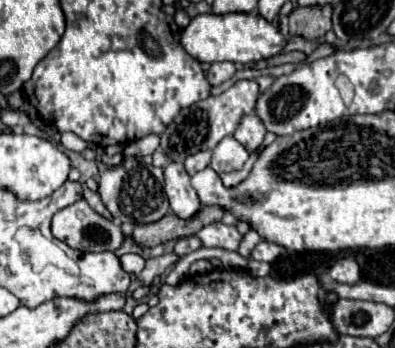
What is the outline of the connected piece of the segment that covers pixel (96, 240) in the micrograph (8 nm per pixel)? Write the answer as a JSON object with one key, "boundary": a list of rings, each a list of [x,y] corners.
{"boundary":[[[84,198],[54,214],[52,234],[82,252],[114,252],[124,238],[120,226],[94,212]]]}

